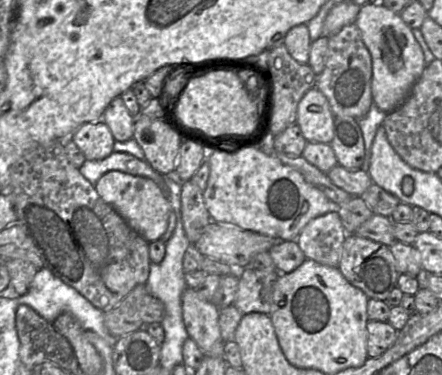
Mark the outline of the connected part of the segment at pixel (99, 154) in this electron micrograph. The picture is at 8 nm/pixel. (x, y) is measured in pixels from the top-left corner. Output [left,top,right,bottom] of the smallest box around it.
[71,121,115,160]

